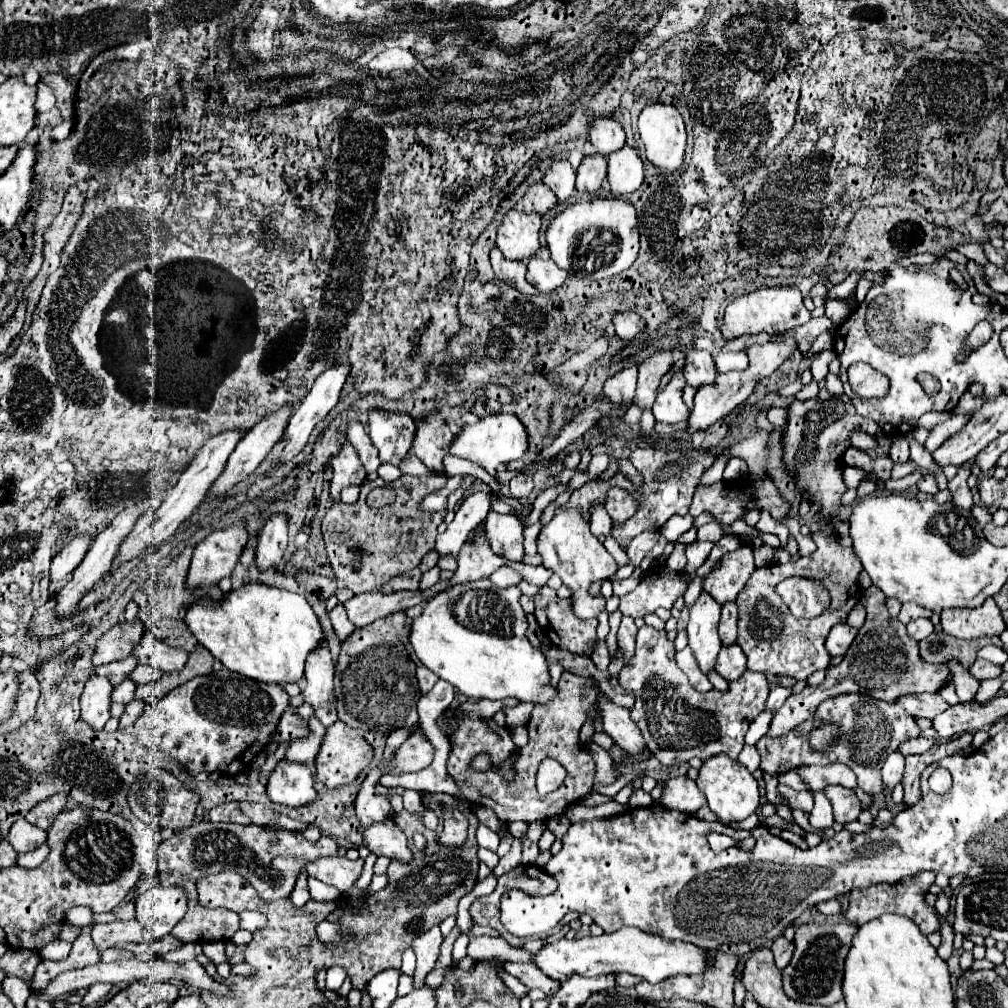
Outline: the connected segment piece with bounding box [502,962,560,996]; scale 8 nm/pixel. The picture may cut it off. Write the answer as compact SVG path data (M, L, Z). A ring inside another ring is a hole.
M504 962L502 968L516 976L526 988L540 988L546 992L546 996L554 994L554 990L558 990L560 982L554 982L552 978L546 978L546 974L542 974L534 964L528 962Z

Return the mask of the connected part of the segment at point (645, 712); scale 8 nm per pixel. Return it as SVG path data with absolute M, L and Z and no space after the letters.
M642 626L638 630L638 636L636 636L634 656L630 658L630 662L618 674L622 686L626 690L634 692L636 702L630 708L630 716L638 724L646 746L650 748L650 752L662 764L668 764L668 766L678 764L678 762L688 762L692 756L696 756L700 760L706 760L706 758L710 758L714 754L720 754L720 752L724 752L724 754L728 754L730 758L736 760L738 752L744 746L744 736L748 732L750 722L764 710L764 704L766 704L766 698L768 698L768 692L770 692L766 676L746 670L742 674L742 678L728 682L726 692L710 690L706 694L700 694L690 686L686 674L676 666L674 652L676 652L674 642L670 642L666 638L666 630L656 630L652 626Z

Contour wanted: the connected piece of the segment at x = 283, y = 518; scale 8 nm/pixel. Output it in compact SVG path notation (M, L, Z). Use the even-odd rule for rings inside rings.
M282 512L272 514L258 534L258 548L256 548L258 570L264 572L272 566L278 566L284 558L286 544L288 544L288 516Z

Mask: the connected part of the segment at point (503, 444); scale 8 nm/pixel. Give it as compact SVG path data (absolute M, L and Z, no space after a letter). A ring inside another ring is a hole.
M498 412L498 414L478 420L476 424L462 426L460 432L454 436L454 440L450 442L448 452L452 456L466 458L466 460L480 464L488 474L494 476L500 466L504 466L512 460L518 460L522 454L526 454L526 446L528 446L528 434L526 434L522 422L518 422L518 418L514 418L514 414Z

